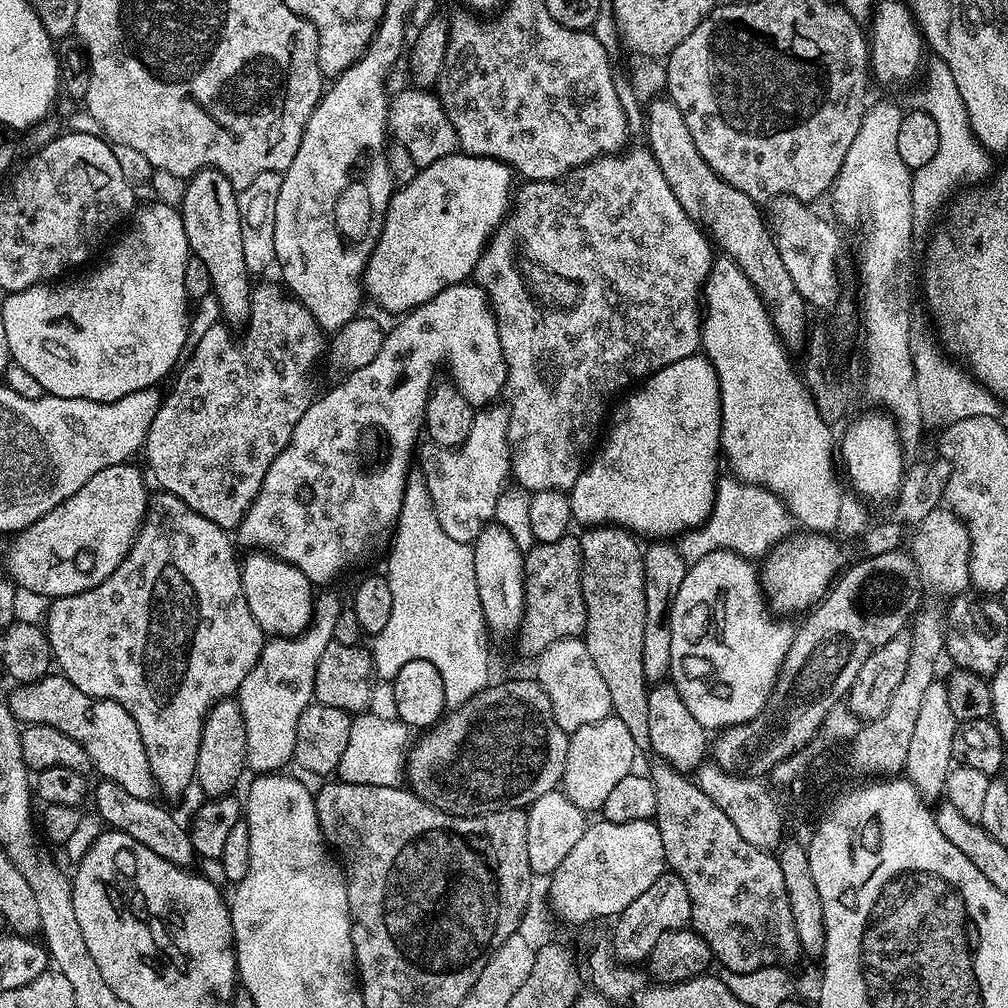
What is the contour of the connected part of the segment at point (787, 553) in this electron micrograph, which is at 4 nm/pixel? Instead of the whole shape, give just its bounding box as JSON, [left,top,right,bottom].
[758,535,842,614]

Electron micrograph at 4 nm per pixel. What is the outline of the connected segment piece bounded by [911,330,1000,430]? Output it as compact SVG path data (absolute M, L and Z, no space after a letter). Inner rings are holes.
M913 331L911 336L911 358L914 359L915 385L918 391L918 402L921 423L925 427L945 428L949 424L962 421L963 418L996 416L999 399L984 384L957 361L952 359L938 346L934 337Z

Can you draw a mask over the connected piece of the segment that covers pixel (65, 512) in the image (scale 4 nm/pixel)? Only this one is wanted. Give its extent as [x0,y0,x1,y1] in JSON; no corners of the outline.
[6,463,150,598]

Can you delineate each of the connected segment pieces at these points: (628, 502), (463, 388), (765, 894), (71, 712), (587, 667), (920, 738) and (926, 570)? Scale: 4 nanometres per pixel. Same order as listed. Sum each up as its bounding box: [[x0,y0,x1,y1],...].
[[568,356,722,537],[238,282,508,586],[646,758,802,972],[6,674,157,800],[535,638,612,733],[903,682,958,797],[910,506,970,598]]

